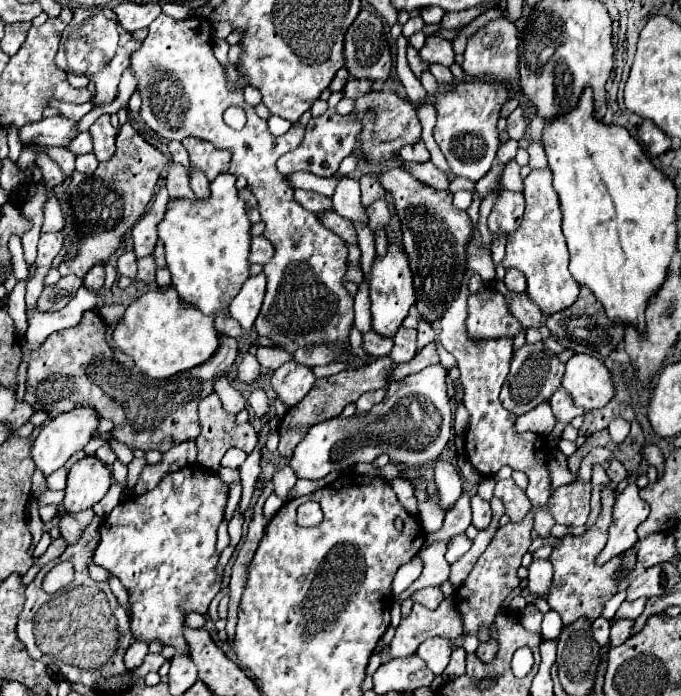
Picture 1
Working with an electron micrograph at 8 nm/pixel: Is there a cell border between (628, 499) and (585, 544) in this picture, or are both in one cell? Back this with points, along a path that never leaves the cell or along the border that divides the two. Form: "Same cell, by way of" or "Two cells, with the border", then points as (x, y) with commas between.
Two cells, with the border (617, 496), (612, 507), (612, 522), (608, 529), (607, 543), (602, 552), (596, 557), (596, 565), (605, 565), (610, 559), (620, 556)

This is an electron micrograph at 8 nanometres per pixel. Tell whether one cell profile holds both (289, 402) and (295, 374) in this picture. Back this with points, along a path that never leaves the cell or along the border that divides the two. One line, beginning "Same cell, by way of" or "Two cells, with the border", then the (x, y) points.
Same cell, by way of (292, 388)

